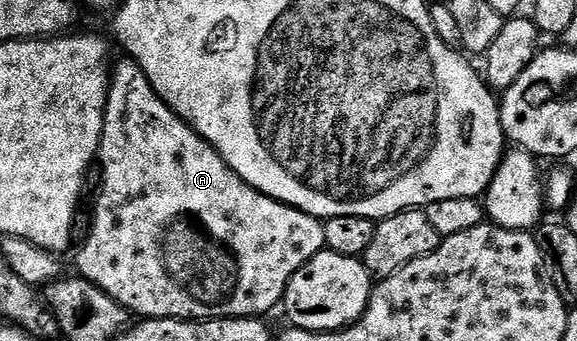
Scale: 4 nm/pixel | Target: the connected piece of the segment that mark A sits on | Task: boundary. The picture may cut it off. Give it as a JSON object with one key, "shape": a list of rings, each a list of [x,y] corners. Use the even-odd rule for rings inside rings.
{"shape":[[[122,59],[122,62],[113,66],[110,75],[110,90],[108,91],[108,99],[106,100],[106,114],[104,115],[104,131],[102,132],[102,142],[98,148],[97,160],[102,161],[102,190],[98,193],[98,202],[94,205],[94,226],[90,229],[90,234],[86,237],[86,242],[82,245],[82,250],[78,253],[78,269],[77,272],[86,281],[91,281],[96,287],[100,287],[111,297],[116,303],[120,303],[125,307],[131,315],[137,315],[142,319],[157,319],[159,317],[176,317],[179,319],[213,319],[216,317],[262,317],[270,313],[274,308],[283,304],[286,288],[292,279],[292,275],[296,275],[296,271],[300,271],[300,267],[304,267],[304,263],[308,263],[316,254],[321,253],[326,248],[326,240],[324,239],[324,224],[319,218],[308,215],[304,211],[300,211],[291,205],[280,203],[276,199],[272,199],[268,195],[264,195],[260,191],[256,191],[248,183],[244,183],[244,179],[240,179],[240,175],[236,175],[236,171],[232,171],[232,167],[228,167],[228,163],[212,148],[209,143],[203,139],[199,133],[188,123],[184,123],[184,119],[180,119],[173,113],[164,103],[164,99],[160,99],[160,95],[156,95],[156,91],[148,83],[148,75],[144,75],[144,71],[129,59]]]}

